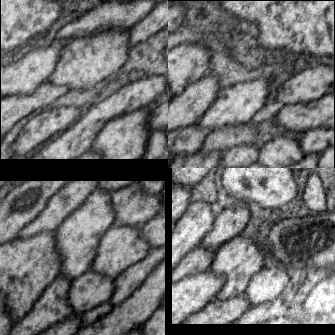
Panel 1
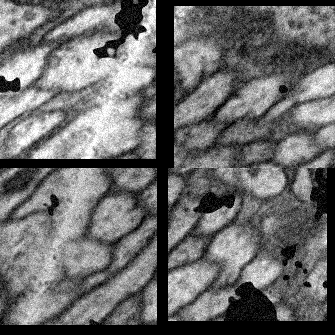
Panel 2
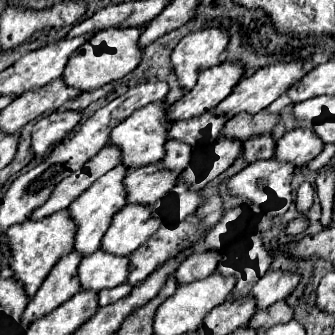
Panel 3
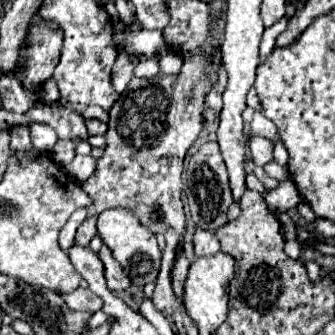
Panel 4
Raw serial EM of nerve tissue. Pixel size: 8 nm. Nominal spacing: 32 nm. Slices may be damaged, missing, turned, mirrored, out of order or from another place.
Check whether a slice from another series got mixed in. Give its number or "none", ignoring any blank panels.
4

